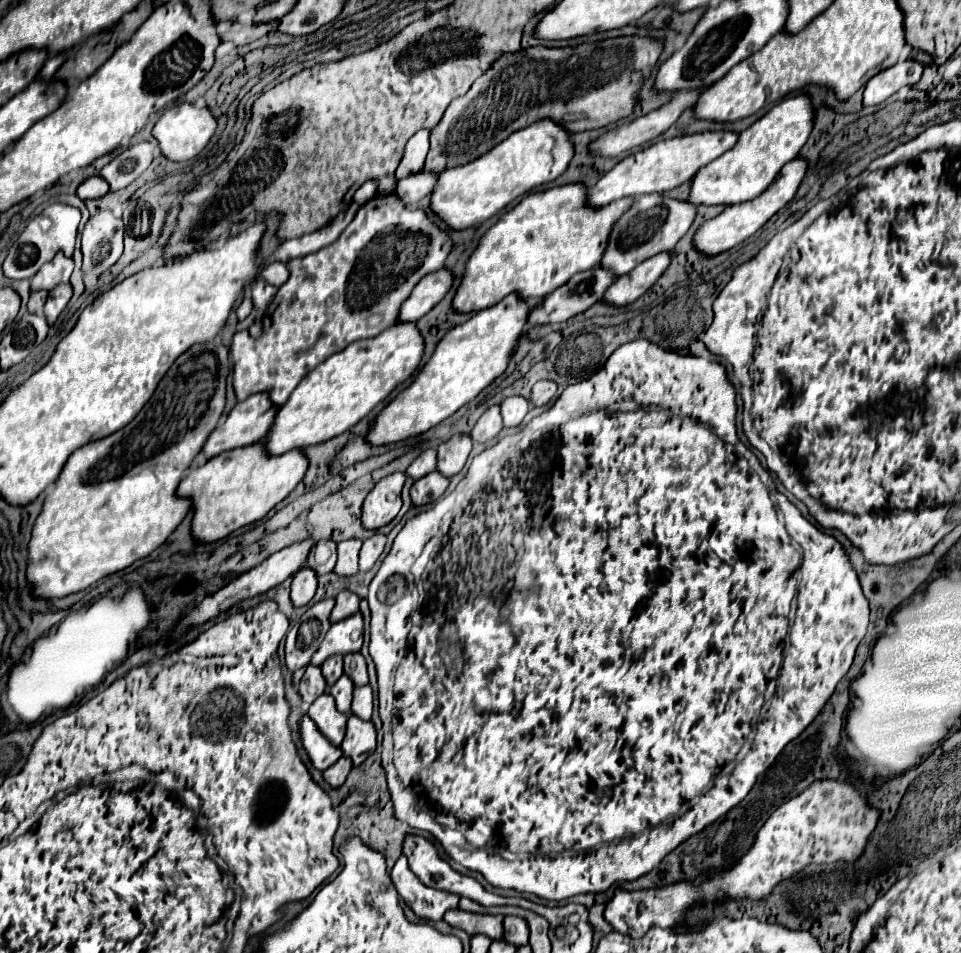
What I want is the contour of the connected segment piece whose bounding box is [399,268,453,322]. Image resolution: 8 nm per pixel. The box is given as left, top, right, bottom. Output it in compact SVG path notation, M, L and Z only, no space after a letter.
M441 268L431 276L425 276L415 286L415 292L411 292L411 296L407 298L407 304L403 304L403 312L399 312L399 322L423 318L433 306L437 306L445 298L451 286L453 274L447 268Z

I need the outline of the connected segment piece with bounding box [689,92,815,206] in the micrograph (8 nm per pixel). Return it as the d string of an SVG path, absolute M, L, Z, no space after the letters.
M809 94L787 96L777 102L765 116L753 122L747 130L741 132L739 142L727 150L717 160L703 166L691 186L689 200L693 204L739 204L747 202L769 188L781 168L793 160L803 144L809 140L809 134L815 126L815 106Z

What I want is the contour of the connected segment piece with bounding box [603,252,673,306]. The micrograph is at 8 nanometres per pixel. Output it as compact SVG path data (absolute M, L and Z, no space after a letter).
M659 252L639 264L635 270L631 270L627 276L621 276L611 288L605 292L603 300L611 302L615 306L625 306L635 302L641 294L645 294L669 268L673 258L673 252Z

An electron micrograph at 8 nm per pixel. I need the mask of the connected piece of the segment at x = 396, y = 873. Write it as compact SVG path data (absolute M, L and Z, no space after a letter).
M401 856L393 870L391 870L391 880L403 898L403 902L419 916L425 920L443 920L445 912L451 908L459 906L459 896L449 894L443 890L435 890L425 886L409 868L407 858Z

